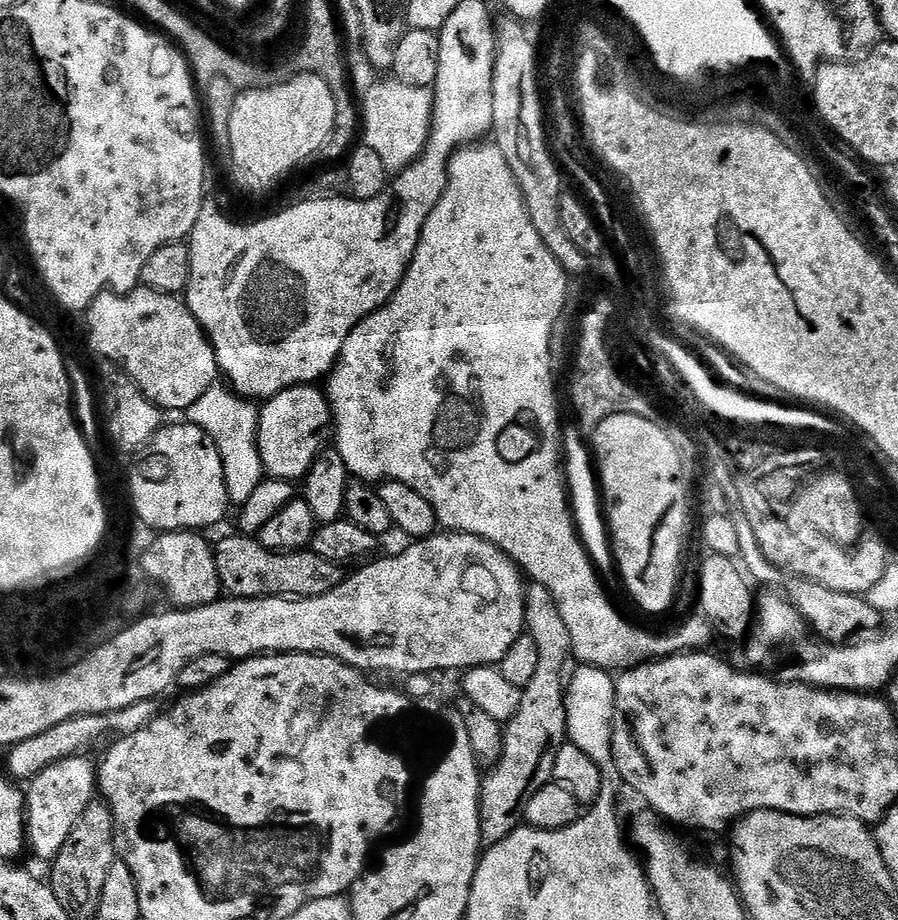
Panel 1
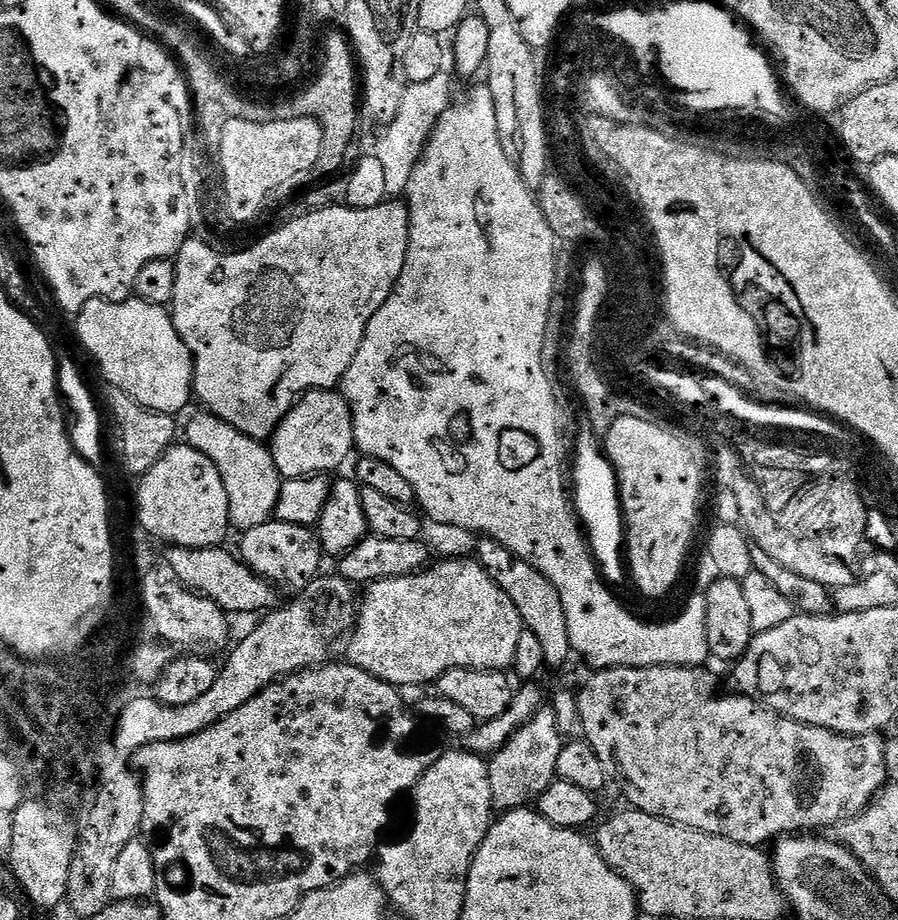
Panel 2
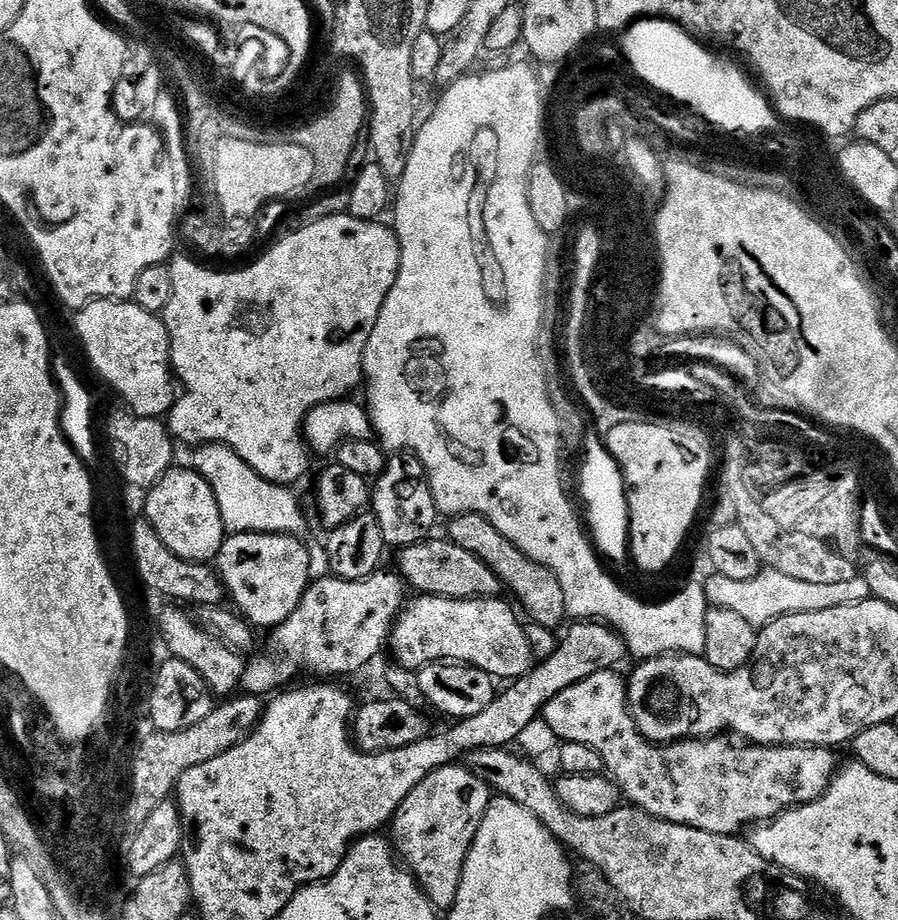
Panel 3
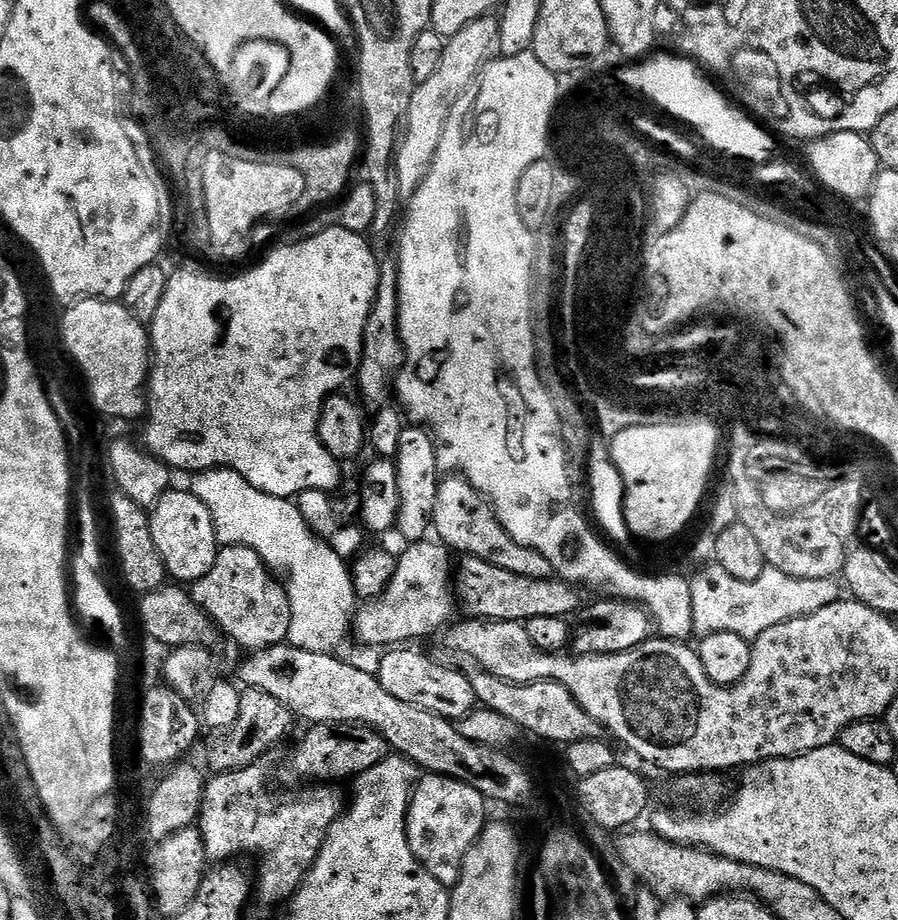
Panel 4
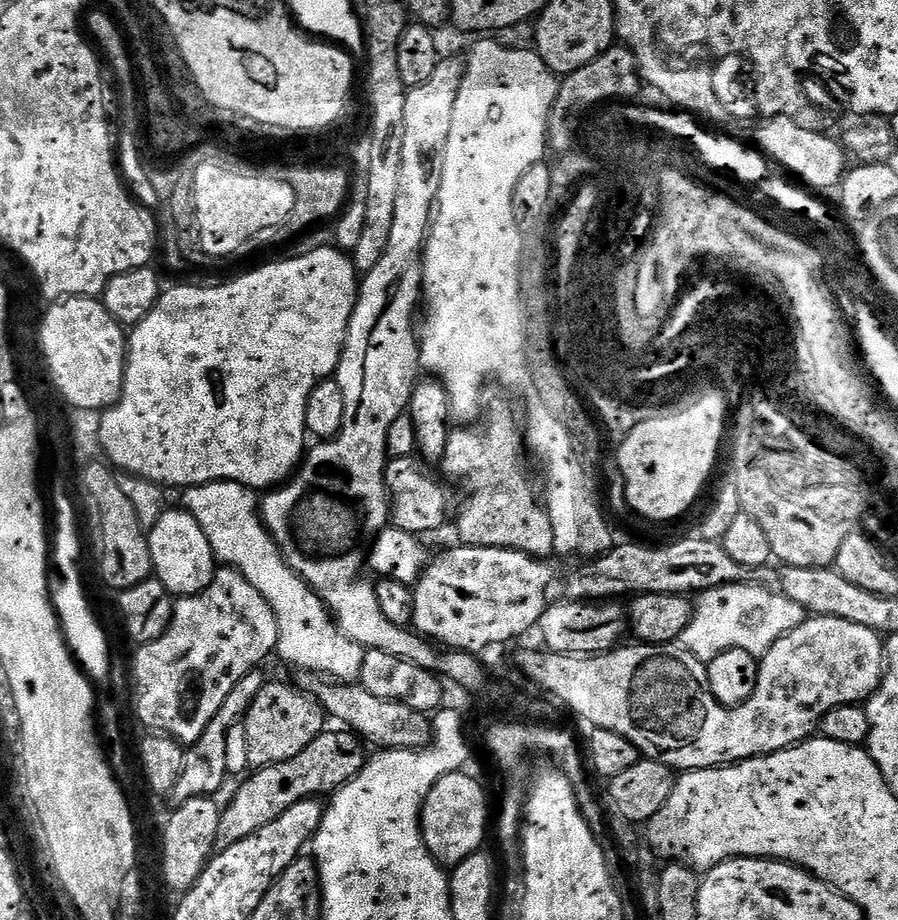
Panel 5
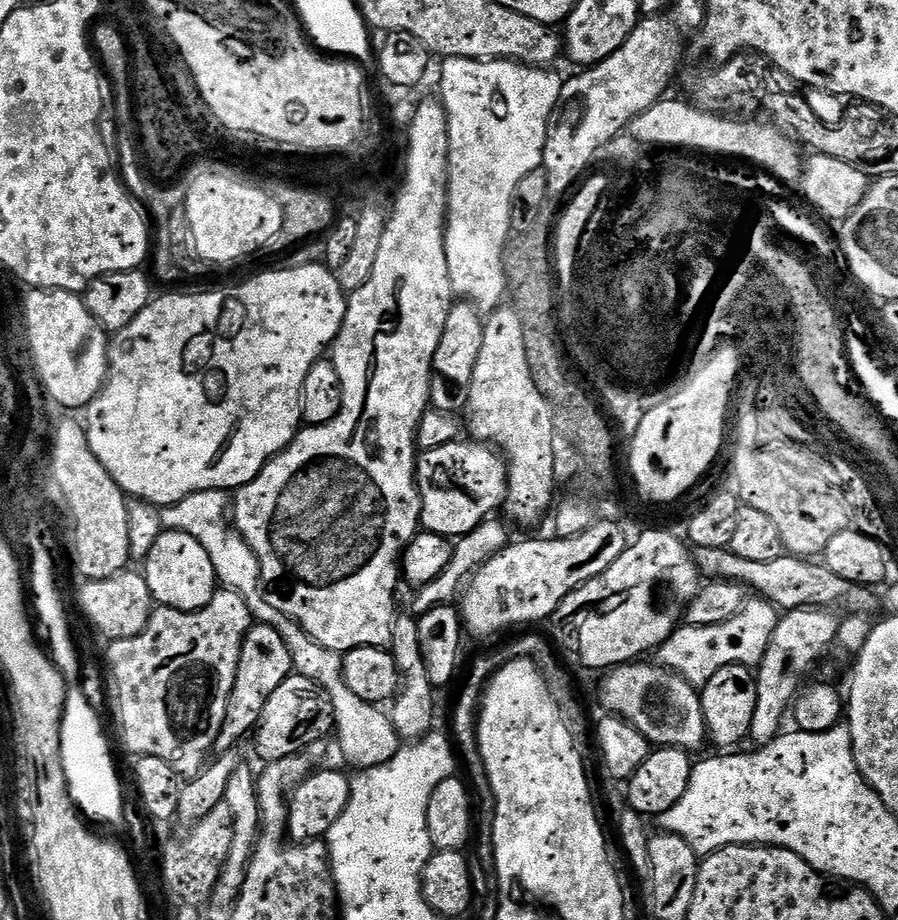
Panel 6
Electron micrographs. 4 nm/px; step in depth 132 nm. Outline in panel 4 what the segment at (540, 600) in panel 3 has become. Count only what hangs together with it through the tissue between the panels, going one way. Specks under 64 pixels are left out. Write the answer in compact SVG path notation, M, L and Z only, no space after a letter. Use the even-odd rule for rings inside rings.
M448 474L441 479L438 498L434 502L432 528L435 539L461 557L482 558L482 562L490 562L490 566L502 566L502 570L510 570L510 574L522 574L522 578L553 579L550 562L546 562L538 550L530 550L514 542L514 538L506 534L488 499L474 490L472 483L465 480L463 475Z

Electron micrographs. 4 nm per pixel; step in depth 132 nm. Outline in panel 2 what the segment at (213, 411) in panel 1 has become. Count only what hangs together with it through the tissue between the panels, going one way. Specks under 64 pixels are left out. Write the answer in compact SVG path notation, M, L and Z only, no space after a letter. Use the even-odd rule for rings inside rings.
M200 410L197 416L188 420L188 425L183 425L182 436L190 447L202 450L214 466L218 466L218 474L222 474L222 486L226 486L226 498L228 499L228 518L233 529L243 530L253 528L262 522L273 519L282 477L278 466L274 466L271 447L267 443L250 438L222 418L218 418L210 411Z

